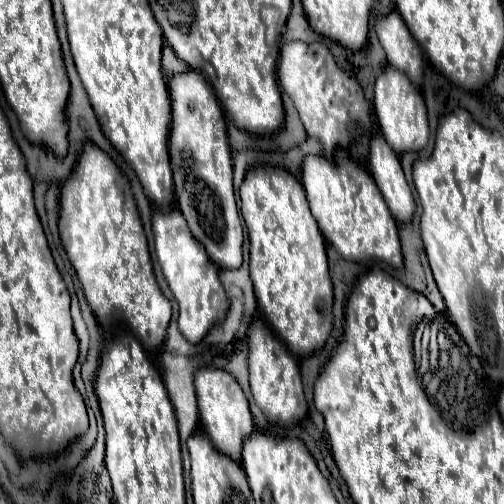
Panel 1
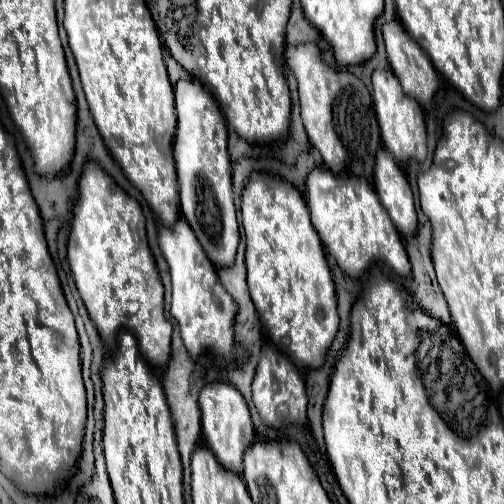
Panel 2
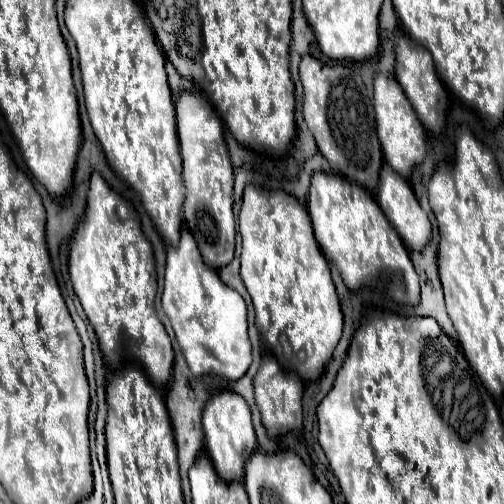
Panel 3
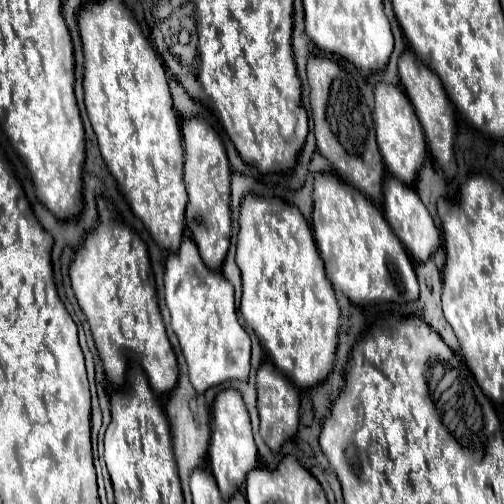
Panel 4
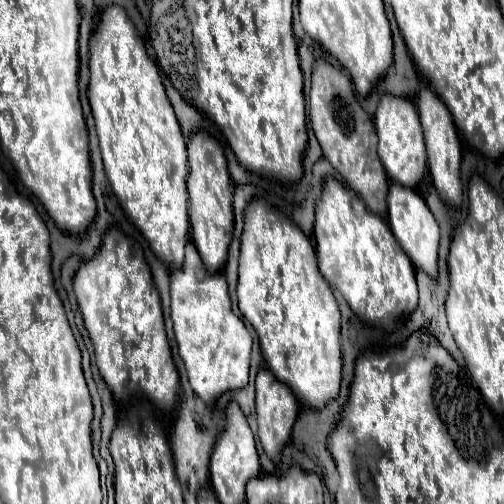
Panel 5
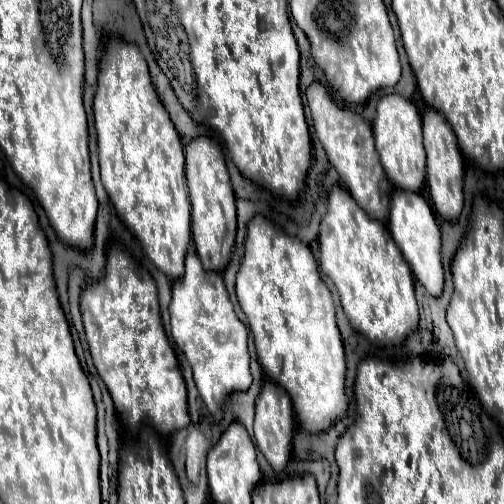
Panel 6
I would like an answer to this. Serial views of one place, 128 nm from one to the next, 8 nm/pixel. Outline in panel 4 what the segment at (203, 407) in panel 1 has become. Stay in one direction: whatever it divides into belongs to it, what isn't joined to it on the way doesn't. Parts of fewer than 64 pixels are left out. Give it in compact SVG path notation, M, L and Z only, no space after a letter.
M232 388L216 396L216 402L212 408L212 440L208 448L208 458L210 458L212 476L224 500L230 500L230 496L244 486L248 472L258 466L258 450L252 436L250 416L248 416L242 396Z

